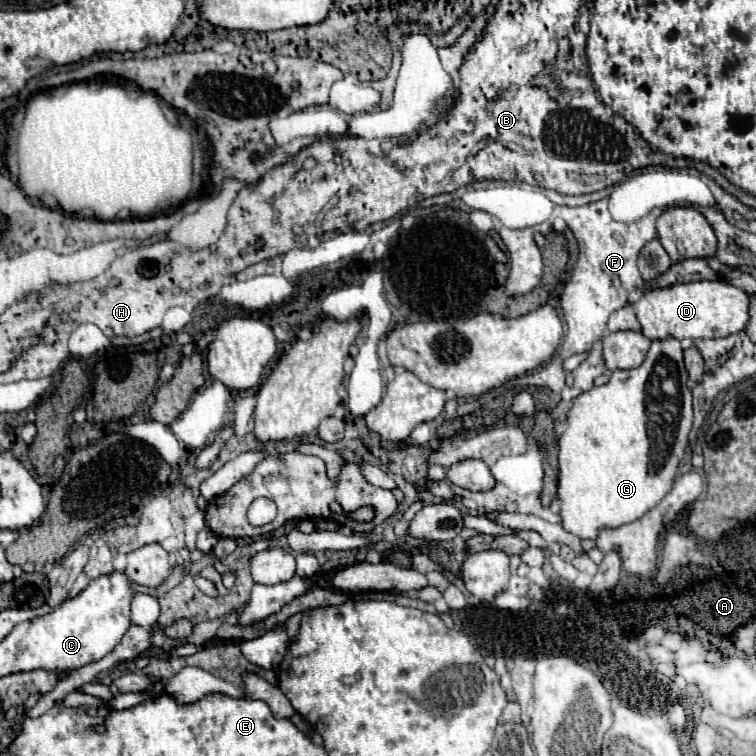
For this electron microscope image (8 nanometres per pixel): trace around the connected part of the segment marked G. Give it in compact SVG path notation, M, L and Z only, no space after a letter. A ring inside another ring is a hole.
M666 336L666 340L654 340L646 360L638 366L638 368L630 368L630 370L618 370L612 372L608 384L604 386L594 386L592 390L580 394L574 400L574 406L568 412L568 428L566 432L560 436L558 444L560 444L560 452L558 452L558 462L560 462L560 476L558 476L558 498L562 500L560 504L560 516L562 516L562 526L576 534L578 538L596 538L596 534L602 528L616 528L628 522L634 522L638 518L642 518L650 508L654 508L672 488L678 464L684 456L684 450L688 446L688 432L692 428L692 392L688 388L688 372L684 368L684 350L678 338L674 336Z

